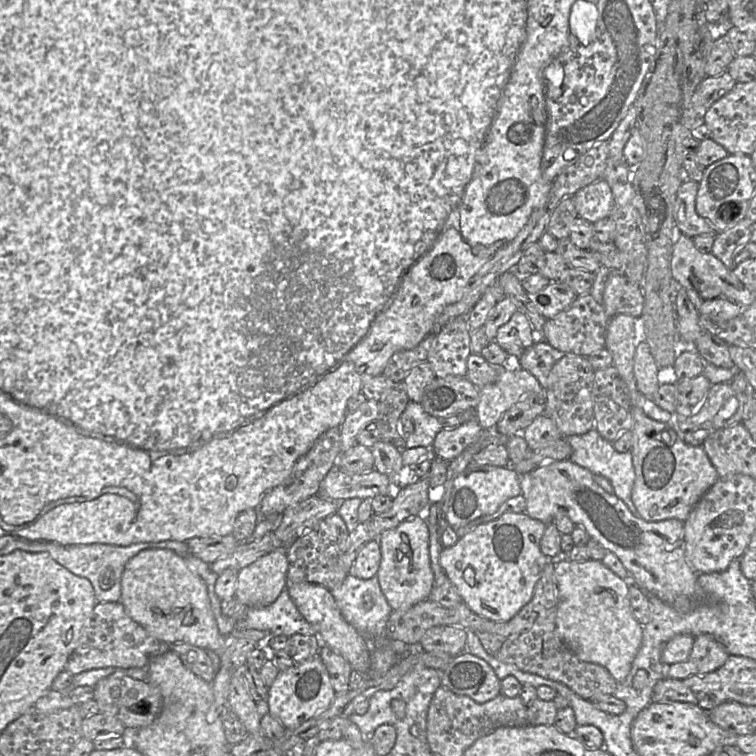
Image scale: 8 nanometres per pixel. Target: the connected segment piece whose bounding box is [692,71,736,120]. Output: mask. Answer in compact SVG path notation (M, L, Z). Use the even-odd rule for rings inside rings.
M728 71L717 76L707 76L701 81L692 97L694 108L700 114L701 120L713 103L728 93L735 84L736 81Z

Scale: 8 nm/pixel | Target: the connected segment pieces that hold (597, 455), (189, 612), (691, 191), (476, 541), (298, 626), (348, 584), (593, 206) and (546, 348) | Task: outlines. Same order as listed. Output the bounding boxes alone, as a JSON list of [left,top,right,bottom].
[[564,429,638,516],[120,549,225,656],[674,179,718,238],[440,512,550,622],[235,588,316,637],[329,574,392,641],[572,179,614,223],[513,341,558,391]]

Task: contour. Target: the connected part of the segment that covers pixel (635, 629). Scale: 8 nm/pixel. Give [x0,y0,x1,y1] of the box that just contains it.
[554,560,643,684]

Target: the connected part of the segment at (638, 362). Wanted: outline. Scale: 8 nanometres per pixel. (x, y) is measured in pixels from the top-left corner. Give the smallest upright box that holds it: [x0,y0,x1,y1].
[634,339,663,397]

